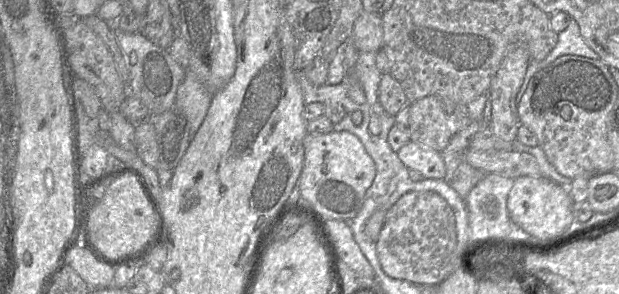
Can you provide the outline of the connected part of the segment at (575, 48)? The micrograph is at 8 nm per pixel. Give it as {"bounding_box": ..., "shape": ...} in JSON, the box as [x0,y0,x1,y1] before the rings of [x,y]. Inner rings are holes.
{"bounding_box":[526,19,599,77],"shape":[[[571,19],[568,27],[558,34],[557,43],[551,52],[543,60],[530,61],[526,72],[533,77],[541,67],[547,67],[564,55],[576,55],[589,59],[599,58],[597,53],[585,43],[579,25],[574,19]]]}

